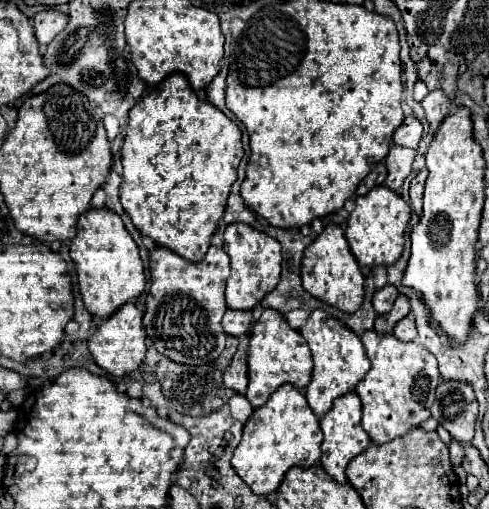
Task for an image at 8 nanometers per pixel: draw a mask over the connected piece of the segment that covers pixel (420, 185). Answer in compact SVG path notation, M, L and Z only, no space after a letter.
M422 169L410 183L410 199L412 199L412 207L416 209L416 213L422 213L422 191L424 191L424 181L426 181L428 169Z

